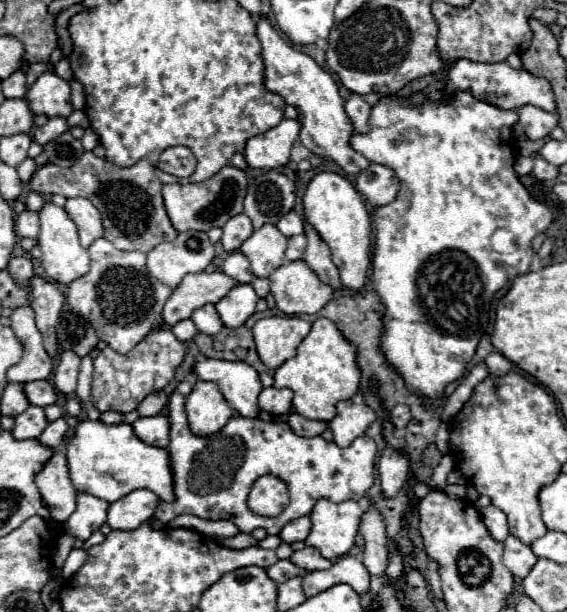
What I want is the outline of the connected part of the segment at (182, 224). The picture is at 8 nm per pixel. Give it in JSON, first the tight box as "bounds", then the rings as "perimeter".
{"bounds":[164,166,246,232],"perimeter":[[[224,166],[220,172],[216,172],[210,180],[200,184],[164,184],[164,204],[166,212],[172,220],[172,226],[178,232],[188,230],[202,230],[208,232],[214,226],[224,226],[232,216],[238,216],[242,212],[242,202],[246,196],[246,172],[234,166]]]}

